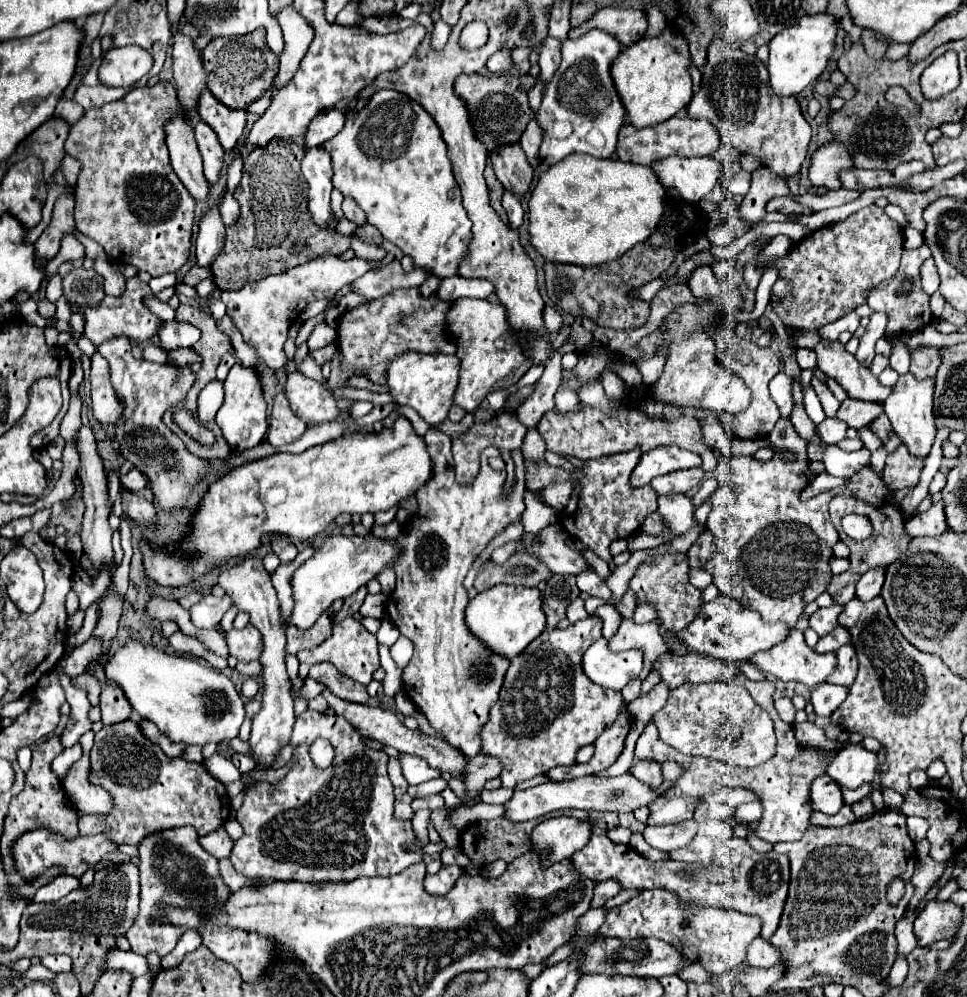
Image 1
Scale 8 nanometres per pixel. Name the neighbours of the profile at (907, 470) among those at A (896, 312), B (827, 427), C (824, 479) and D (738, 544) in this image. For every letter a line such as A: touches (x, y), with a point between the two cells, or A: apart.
A: apart
B: apart
C: apart
D: touches (885, 485)

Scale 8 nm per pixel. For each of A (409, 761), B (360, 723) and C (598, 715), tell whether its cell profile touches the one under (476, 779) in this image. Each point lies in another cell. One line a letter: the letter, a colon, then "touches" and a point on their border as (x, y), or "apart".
A: apart
B: touches (465, 766)
C: touches (494, 757)

